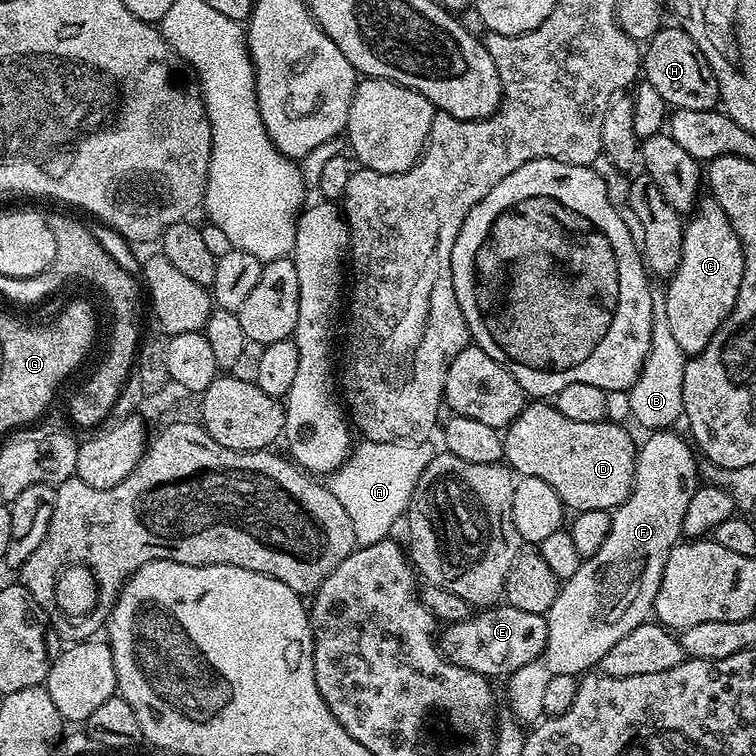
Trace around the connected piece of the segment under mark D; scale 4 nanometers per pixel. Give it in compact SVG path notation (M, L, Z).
M552 402L525 403L524 409L518 414L518 418L514 418L514 422L510 422L508 427L503 429L504 460L508 467L512 469L513 473L519 474L520 476L529 476L530 478L542 478L542 482L546 482L546 486L551 486L554 494L558 494L558 498L564 503L565 509L571 510L573 513L585 512L586 510L614 510L632 493L638 444L637 441L632 441L631 434L622 425L608 423L609 421L607 419L599 420L598 422L573 422L572 419L558 414L555 403Z

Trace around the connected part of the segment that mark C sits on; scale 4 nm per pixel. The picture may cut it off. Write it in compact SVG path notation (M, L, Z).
M701 199L687 217L682 258L678 262L678 270L667 281L664 293L671 333L687 357L706 350L706 342L714 338L718 326L722 326L730 310L734 310L743 277L744 248L734 226L730 226L730 218L726 218L716 200Z

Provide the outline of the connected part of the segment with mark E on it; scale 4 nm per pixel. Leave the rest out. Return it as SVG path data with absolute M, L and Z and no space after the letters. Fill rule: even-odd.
M504 602L477 611L467 620L447 625L439 633L438 643L450 663L489 678L507 678L514 670L522 670L526 662L534 662L534 658L544 653L547 634L548 621L544 616L518 610Z

